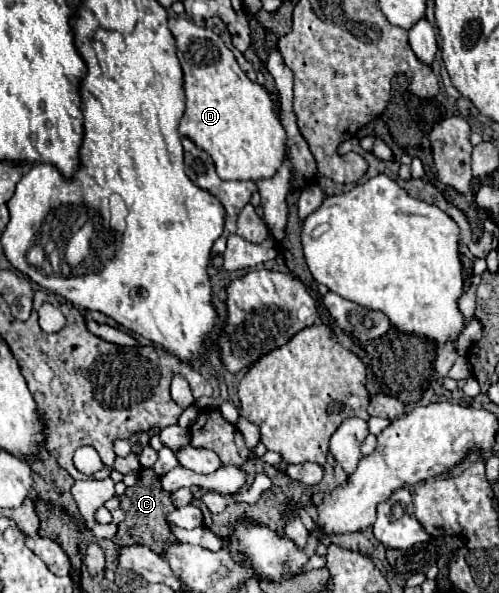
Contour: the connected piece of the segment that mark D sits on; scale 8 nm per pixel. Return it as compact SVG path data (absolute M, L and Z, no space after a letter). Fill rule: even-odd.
M184 16L168 18L170 32L178 44L178 60L184 70L186 112L180 120L180 134L192 138L206 150L222 180L252 180L272 178L286 154L286 130L274 112L274 102L268 90L242 72L232 50L210 30L210 50L190 50L204 32ZM222 42L222 48L220 48Z

